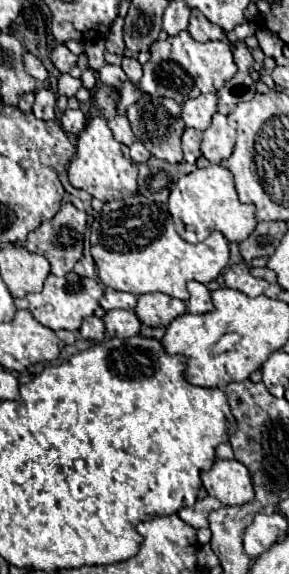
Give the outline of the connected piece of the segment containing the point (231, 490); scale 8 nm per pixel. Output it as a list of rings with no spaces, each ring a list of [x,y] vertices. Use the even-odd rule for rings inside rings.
[[[216,460],[210,470],[200,472],[204,488],[224,506],[240,506],[254,500],[248,468],[238,460]]]

